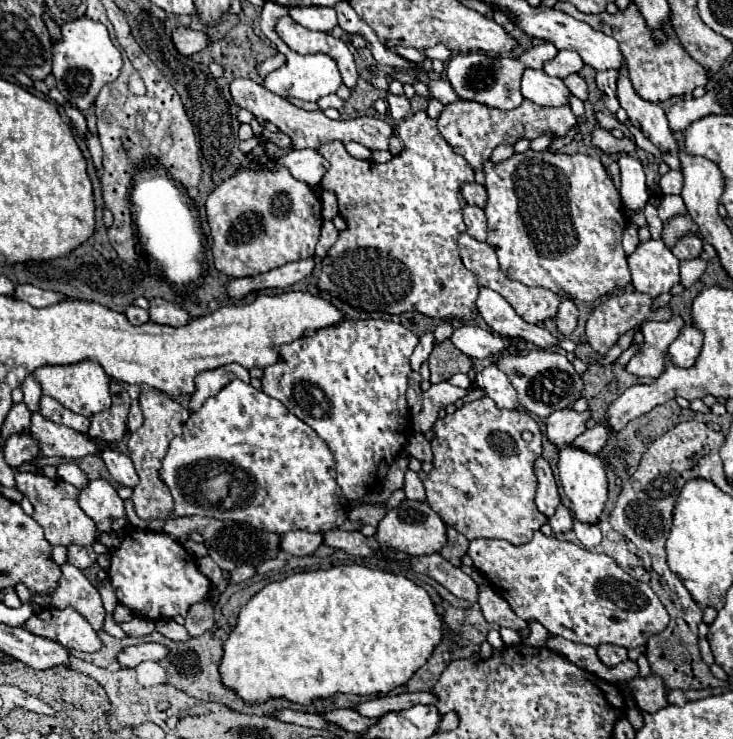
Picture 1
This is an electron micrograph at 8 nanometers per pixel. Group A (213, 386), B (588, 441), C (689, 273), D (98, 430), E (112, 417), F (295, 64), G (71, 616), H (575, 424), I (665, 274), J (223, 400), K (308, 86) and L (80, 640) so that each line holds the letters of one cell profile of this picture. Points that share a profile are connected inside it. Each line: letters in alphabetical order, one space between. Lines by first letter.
A
B
C
D E
F K
G L
H
I
J

